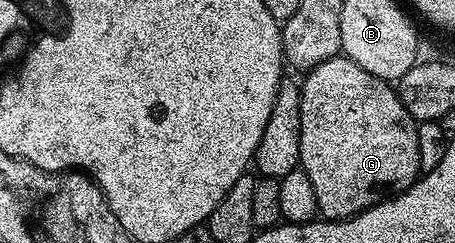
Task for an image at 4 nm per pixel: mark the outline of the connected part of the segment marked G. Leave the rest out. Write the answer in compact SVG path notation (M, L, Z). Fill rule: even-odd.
M342 55L313 67L301 81L301 151L299 164L313 182L319 217L328 221L345 221L369 207L396 197L419 180L421 170L417 155L417 122L405 111L396 86L377 75L369 75L365 67L357 67L353 59Z

